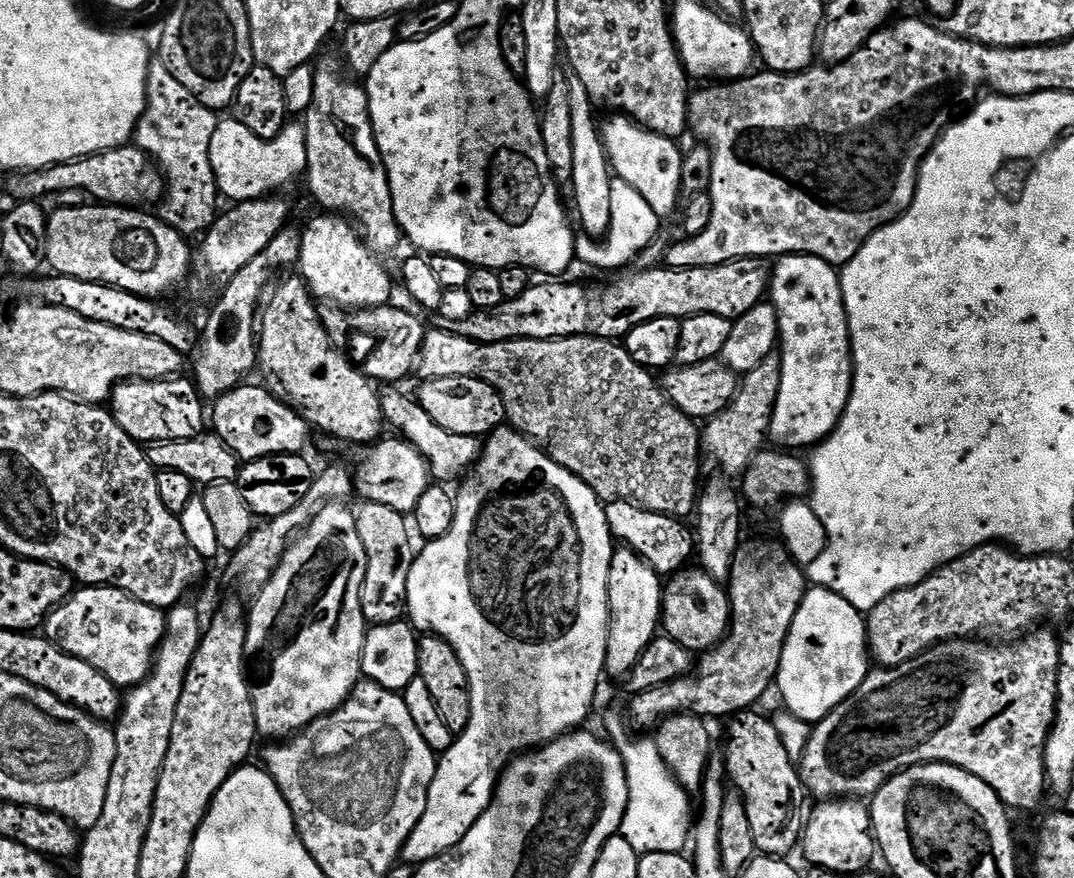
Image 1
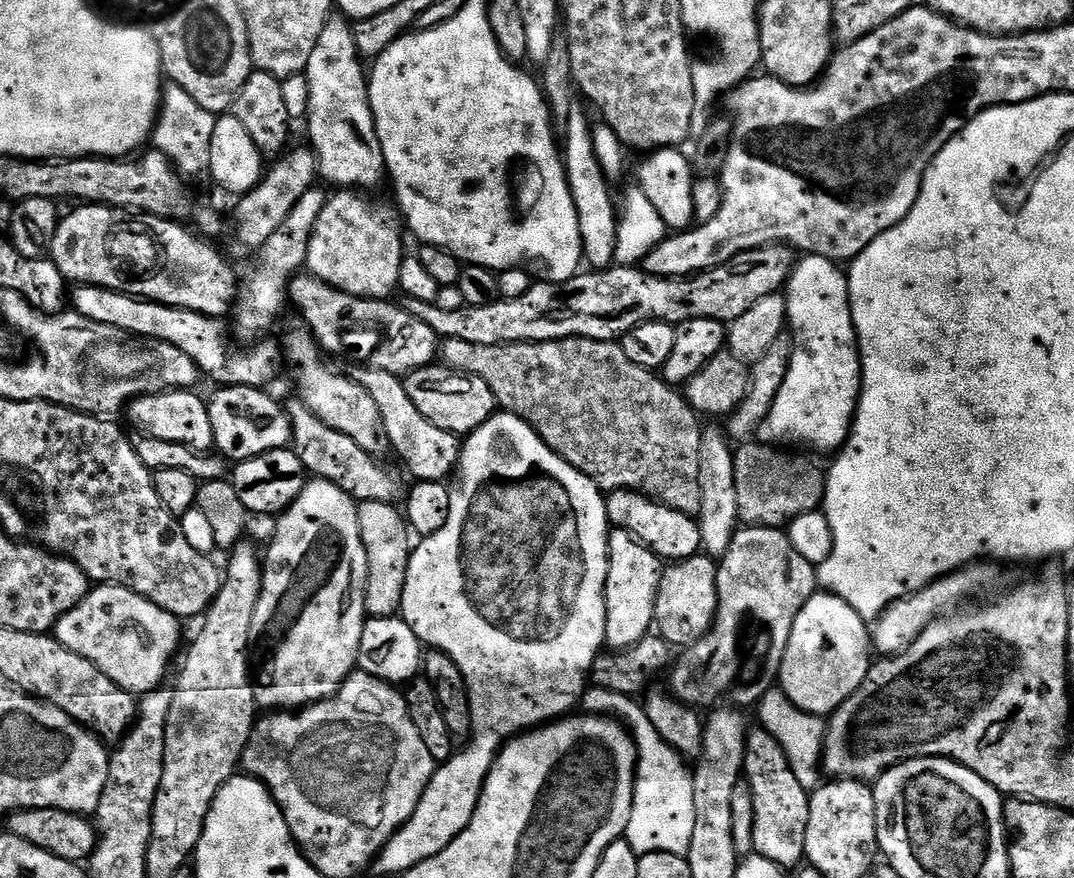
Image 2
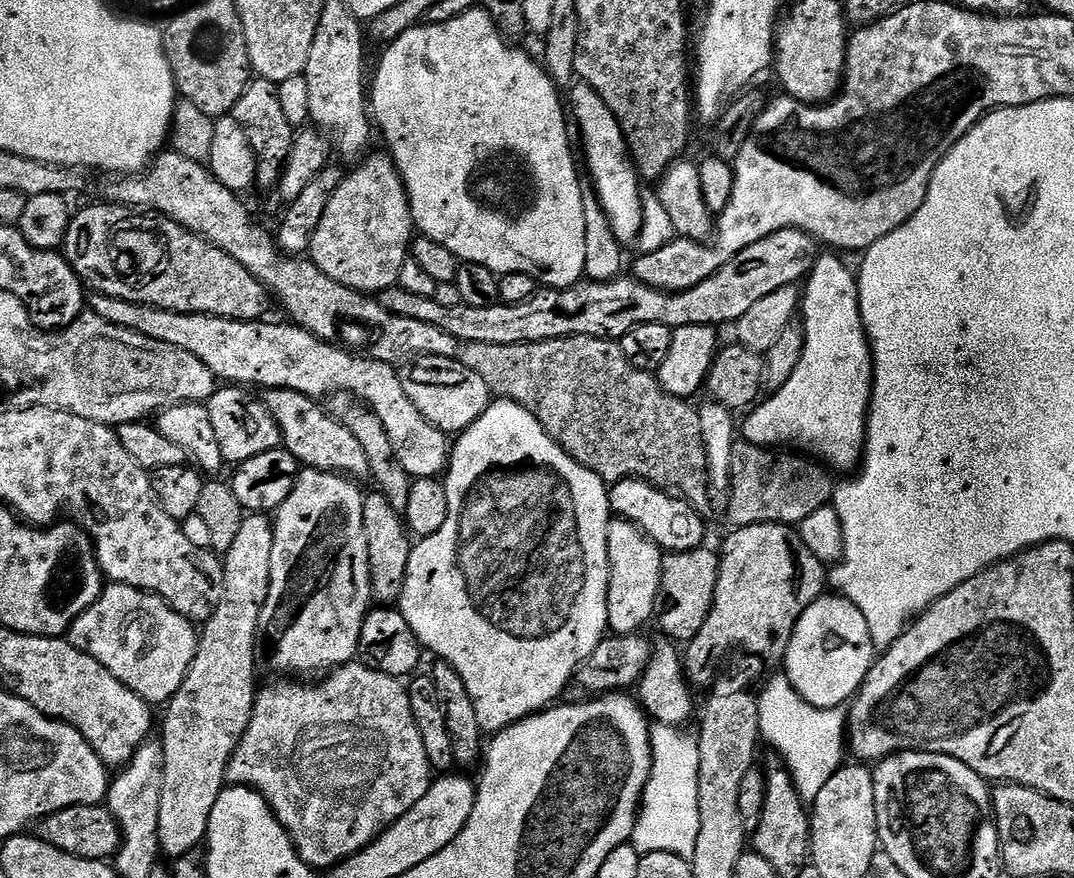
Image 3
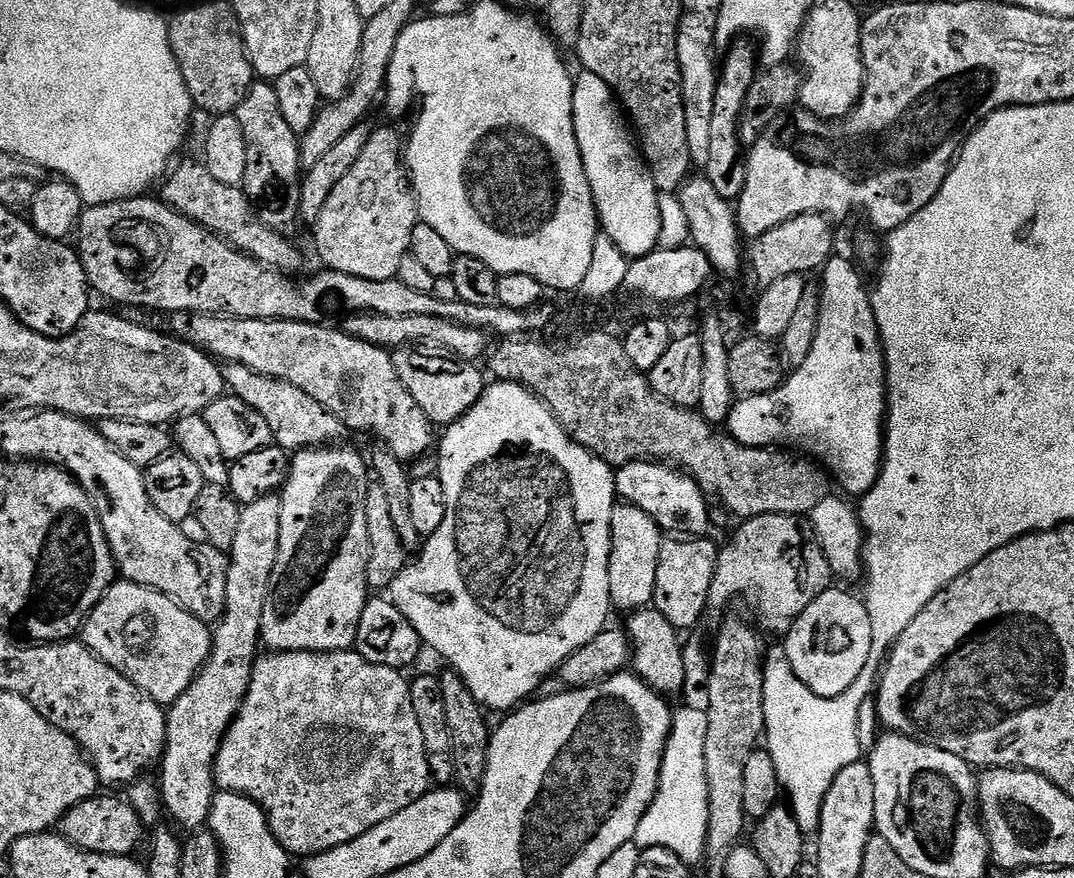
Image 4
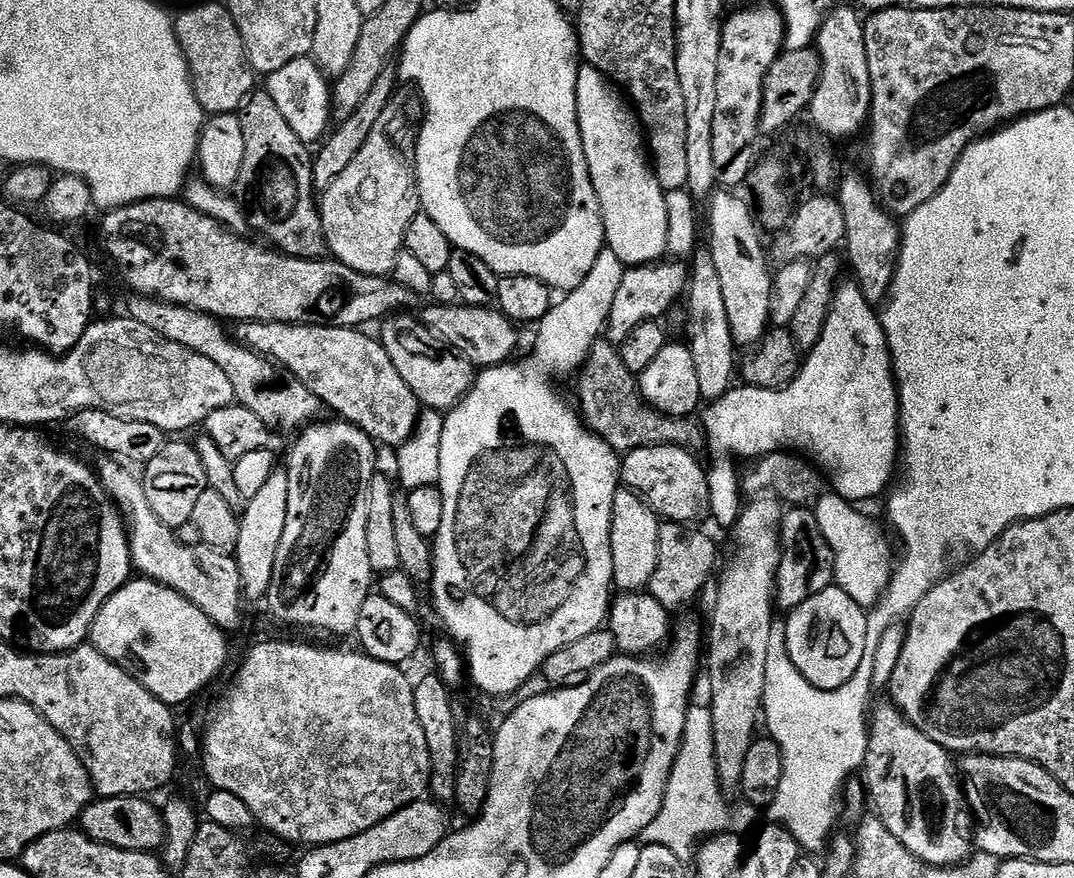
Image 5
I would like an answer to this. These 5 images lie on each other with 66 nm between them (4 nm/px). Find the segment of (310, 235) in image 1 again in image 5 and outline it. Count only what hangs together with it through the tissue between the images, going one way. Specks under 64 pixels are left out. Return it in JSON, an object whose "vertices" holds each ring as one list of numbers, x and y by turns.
{"vertices":[[401,87,382,110,374,131,366,138,366,146,358,150,358,158,353,158,346,171,319,197,327,251,358,274,391,274,396,255,404,247,406,230,422,210,414,153,425,111,419,91]]}

